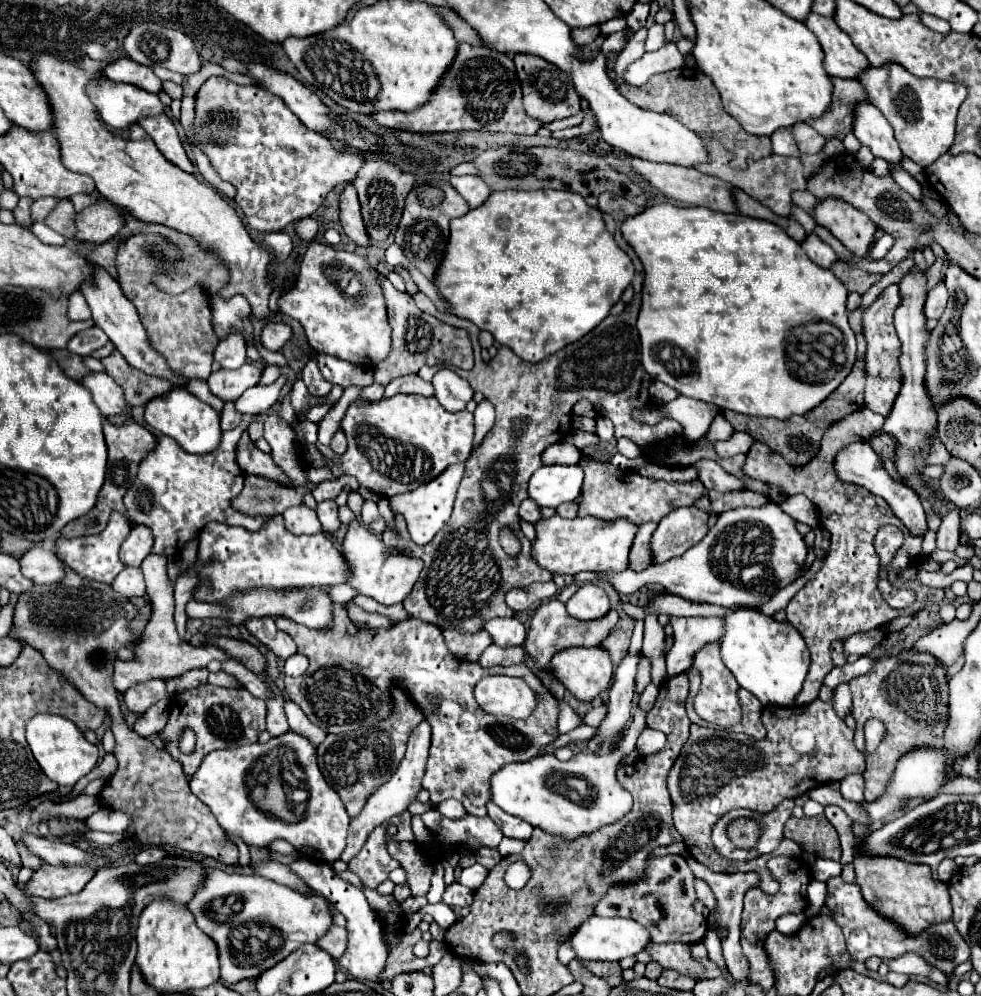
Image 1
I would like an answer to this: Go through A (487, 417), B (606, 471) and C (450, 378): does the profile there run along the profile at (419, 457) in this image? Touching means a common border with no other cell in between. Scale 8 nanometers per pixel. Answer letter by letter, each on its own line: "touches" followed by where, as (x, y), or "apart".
A: touches (473, 431)
B: apart
C: touches (445, 407)

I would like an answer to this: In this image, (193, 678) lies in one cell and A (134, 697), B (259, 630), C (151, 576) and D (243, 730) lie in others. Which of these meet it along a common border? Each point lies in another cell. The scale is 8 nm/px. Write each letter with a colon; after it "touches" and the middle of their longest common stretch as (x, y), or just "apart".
A: touches (167, 689)
B: apart
C: touches (186, 671)
D: touches (188, 689)

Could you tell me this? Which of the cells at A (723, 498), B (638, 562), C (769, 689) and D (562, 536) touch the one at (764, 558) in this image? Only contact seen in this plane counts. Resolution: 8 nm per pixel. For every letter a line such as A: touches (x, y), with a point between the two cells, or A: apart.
A: touches (742, 506)
B: touches (637, 571)
C: touches (746, 606)
D: touches (613, 572)

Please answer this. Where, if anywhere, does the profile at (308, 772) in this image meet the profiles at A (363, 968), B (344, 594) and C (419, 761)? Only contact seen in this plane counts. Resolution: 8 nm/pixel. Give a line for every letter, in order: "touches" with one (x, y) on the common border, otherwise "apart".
A: touches (316, 861)
B: apart
C: touches (345, 838)

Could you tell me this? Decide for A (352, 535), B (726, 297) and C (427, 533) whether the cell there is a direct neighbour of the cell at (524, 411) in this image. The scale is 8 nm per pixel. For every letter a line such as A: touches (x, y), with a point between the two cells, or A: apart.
A: touches (408, 555)
B: touches (641, 355)
C: touches (444, 526)

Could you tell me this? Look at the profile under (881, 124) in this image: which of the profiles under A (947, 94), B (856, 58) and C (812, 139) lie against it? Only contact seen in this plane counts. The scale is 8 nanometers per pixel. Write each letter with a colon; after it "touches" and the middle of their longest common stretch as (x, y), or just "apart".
A: touches (888, 123)
B: apart
C: apart

